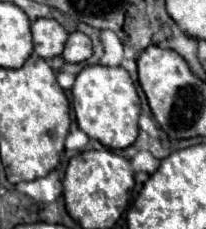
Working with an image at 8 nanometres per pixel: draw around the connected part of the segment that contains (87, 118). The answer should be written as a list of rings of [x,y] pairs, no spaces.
[[[101,64],[85,66],[79,72],[70,93],[73,97],[71,106],[77,116],[77,124],[89,138],[99,140],[103,146],[113,150],[127,148],[137,140],[139,134],[137,120],[141,114],[141,100],[127,70],[123,70],[121,66],[109,68]]]

